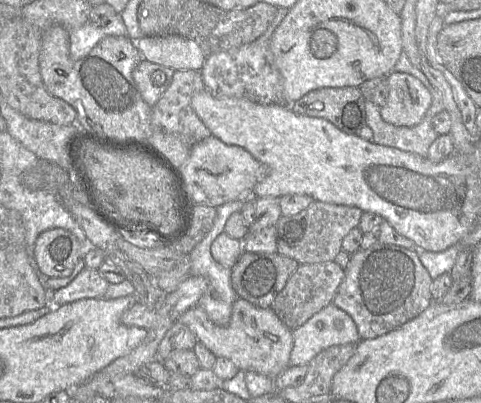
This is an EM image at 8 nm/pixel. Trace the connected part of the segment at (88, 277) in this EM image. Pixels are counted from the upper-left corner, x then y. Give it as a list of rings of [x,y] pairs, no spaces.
[[[85,267],[67,286],[51,291],[49,304],[59,307],[82,299],[104,298],[108,285],[98,270]]]

